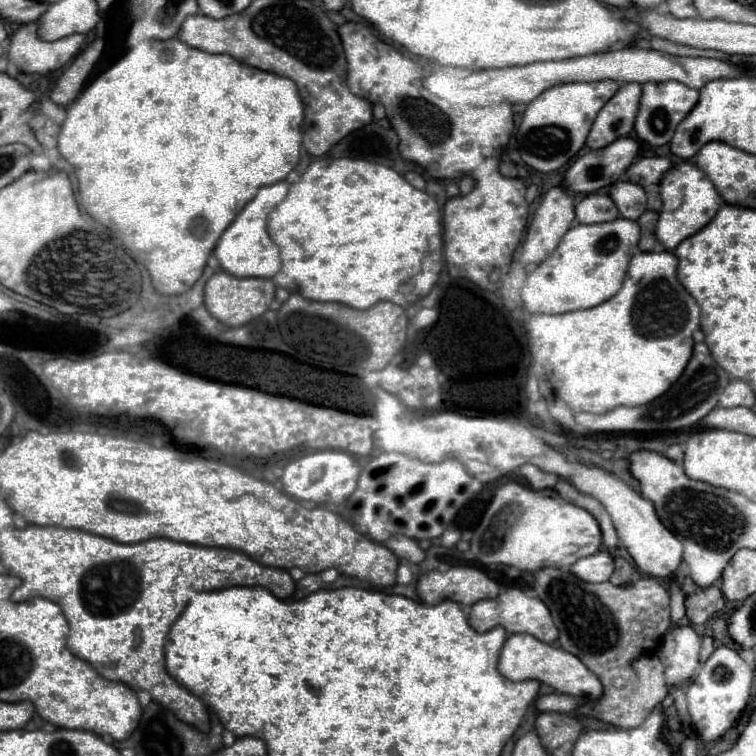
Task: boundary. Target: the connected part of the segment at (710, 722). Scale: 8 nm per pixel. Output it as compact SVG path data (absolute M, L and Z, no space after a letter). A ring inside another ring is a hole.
M720 646L714 650L714 654L700 666L698 676L686 690L688 710L694 720L698 738L702 738L704 742L714 742L736 722L738 714L748 704L752 680L754 680L754 668L750 668L736 650L728 646Z

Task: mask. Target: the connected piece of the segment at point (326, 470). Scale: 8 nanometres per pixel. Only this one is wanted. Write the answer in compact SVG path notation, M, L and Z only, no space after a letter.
M320 450L290 462L284 468L280 482L284 492L298 500L314 504L340 504L356 490L358 476L360 476L360 464L352 454L342 450Z

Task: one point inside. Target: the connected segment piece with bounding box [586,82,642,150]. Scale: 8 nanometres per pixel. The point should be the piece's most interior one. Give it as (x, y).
(616, 119)

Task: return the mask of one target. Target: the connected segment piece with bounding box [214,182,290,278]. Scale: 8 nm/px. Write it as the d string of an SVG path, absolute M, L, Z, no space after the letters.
M276 182L272 186L262 186L258 194L242 208L242 212L236 216L236 220L222 232L220 240L216 242L214 256L218 258L220 266L224 272L236 276L236 278L274 278L276 272L280 270L280 254L276 244L270 240L266 232L266 218L268 212L282 202L282 198L288 194L288 182Z

